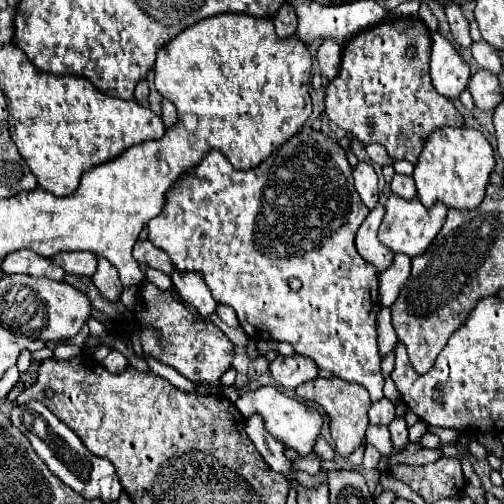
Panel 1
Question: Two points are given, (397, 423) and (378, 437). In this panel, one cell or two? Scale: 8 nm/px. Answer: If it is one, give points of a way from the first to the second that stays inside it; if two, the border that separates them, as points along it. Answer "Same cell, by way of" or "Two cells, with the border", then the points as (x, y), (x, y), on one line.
Two cells, with the border (387, 426), (390, 431), (393, 453)

